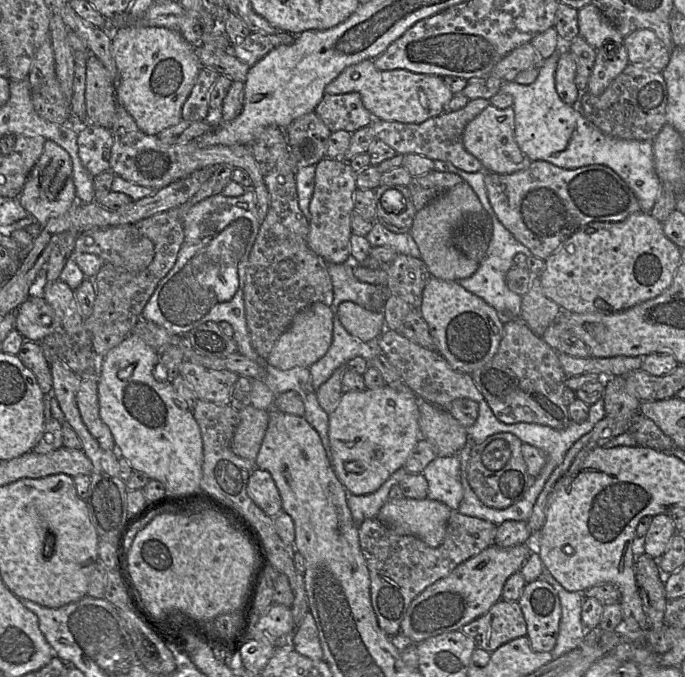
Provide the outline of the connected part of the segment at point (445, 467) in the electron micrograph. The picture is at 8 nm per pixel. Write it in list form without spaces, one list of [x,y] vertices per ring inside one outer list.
[[[458,454],[436,457],[425,467],[423,475],[428,482],[428,498],[457,511],[464,495]]]

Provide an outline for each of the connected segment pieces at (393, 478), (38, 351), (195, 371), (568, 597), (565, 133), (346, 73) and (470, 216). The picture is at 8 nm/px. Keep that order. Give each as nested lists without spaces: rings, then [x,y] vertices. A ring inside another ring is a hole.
[[[404,468],[395,471],[386,482],[374,493],[365,495],[353,495],[348,493],[348,507],[357,526],[360,526],[366,519],[376,518],[380,509],[389,500],[391,487],[408,474]]]
[[[24,340],[17,356],[33,372],[42,392],[50,398],[54,397],[50,363],[45,358],[40,344]]]
[[[183,362],[180,375],[186,380],[199,400],[218,405],[229,405],[239,375],[224,370],[211,370],[191,362]]]
[[[543,568],[538,579],[548,582],[557,592],[561,604],[561,619],[559,633],[554,649],[551,654],[554,659],[579,648],[584,636],[586,627],[581,620],[582,604],[584,601],[583,592],[570,592]]]
[[[561,48],[540,62],[537,79],[529,85],[508,81],[498,92],[513,97],[515,139],[531,161],[548,161],[560,168],[576,169],[600,164],[611,168],[631,188],[641,211],[650,212],[660,193],[662,183],[656,174],[653,141],[617,139],[602,133],[581,113],[578,106],[561,100],[555,85],[555,72]]]
[[[371,59],[346,67],[326,85],[324,92],[331,95],[358,92],[364,107],[374,119],[413,124],[442,114],[454,96],[440,76],[414,73],[406,69],[379,70]]]
[[[464,180],[416,212],[410,233],[419,248],[420,258],[426,263],[432,277],[457,281],[476,272],[479,263],[465,256],[454,243],[454,234],[465,221],[480,229],[487,229],[489,233],[493,231],[491,217],[483,208],[477,194]]]

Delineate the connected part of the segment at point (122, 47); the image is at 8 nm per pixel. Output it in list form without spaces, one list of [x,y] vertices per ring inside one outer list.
[[[124,25],[110,31],[114,31],[111,51],[118,71],[117,103],[127,110],[142,132],[158,136],[182,120],[182,107],[203,68],[195,47],[180,33],[163,27]]]

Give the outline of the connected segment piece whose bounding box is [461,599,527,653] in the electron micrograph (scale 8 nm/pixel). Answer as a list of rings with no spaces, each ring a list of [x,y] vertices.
[[[500,599],[486,614],[464,625],[461,631],[473,638],[477,647],[492,653],[513,639],[527,636],[527,625],[518,601]]]

